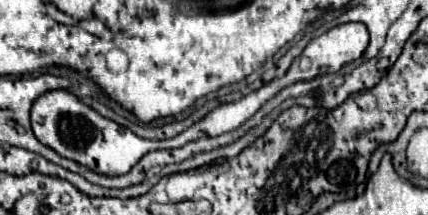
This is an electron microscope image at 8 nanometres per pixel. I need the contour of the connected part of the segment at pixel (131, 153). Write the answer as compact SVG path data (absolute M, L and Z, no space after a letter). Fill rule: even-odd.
M53 89L35 99L31 107L31 127L35 137L43 145L49 145L59 155L73 159L79 165L93 169L95 173L111 177L125 175L145 153L155 149L167 149L167 139L163 141L141 139L127 127L121 127L115 121L99 115L95 109L79 101L67 89Z

